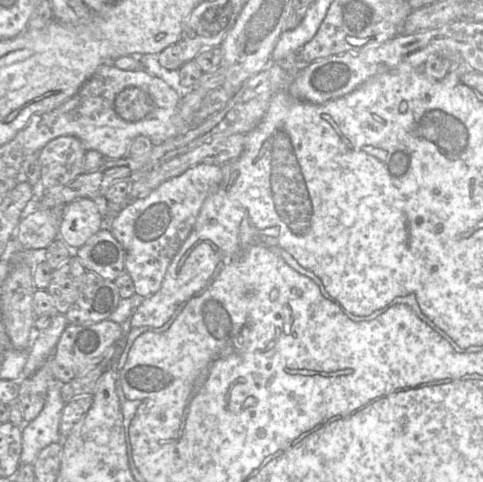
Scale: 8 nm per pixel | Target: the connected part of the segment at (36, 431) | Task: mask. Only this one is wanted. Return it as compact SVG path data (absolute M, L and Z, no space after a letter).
M52 380L42 411L34 420L22 426L21 464L33 465L42 449L51 443L62 442L59 426L66 404L61 395L63 384Z

